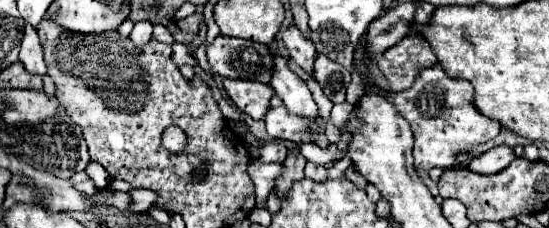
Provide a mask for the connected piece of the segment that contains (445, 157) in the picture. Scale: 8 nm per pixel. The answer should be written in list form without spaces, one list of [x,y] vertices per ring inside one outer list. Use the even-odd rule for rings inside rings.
[[[435,63],[423,69],[415,83],[401,93],[387,93],[387,97],[403,107],[403,113],[409,117],[413,135],[415,135],[415,169],[429,171],[433,167],[451,167],[459,153],[469,153],[475,145],[495,139],[501,131],[501,123],[487,119],[479,113],[473,99],[473,85],[465,79],[453,79],[445,69]],[[409,103],[409,109],[405,107]]]

